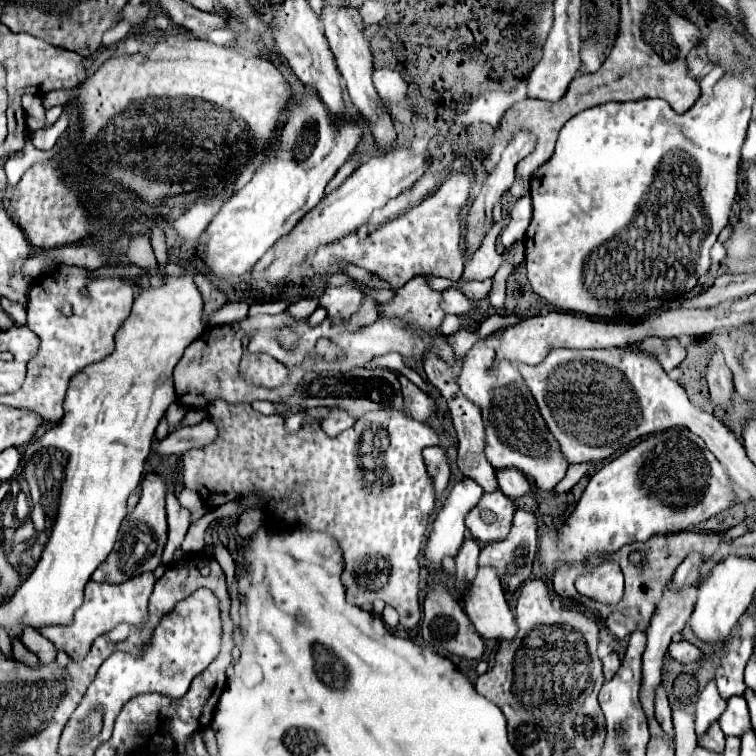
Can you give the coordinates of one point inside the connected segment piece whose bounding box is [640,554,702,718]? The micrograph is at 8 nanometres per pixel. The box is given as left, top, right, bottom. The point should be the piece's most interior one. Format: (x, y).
(676, 606)

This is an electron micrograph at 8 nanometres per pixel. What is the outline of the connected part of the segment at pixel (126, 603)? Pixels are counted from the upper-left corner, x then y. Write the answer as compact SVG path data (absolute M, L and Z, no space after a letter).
M144 572L122 584L98 584L98 582L90 580L86 586L84 604L74 614L74 624L46 626L40 632L48 640L52 640L58 650L64 650L72 660L78 662L80 658L84 658L84 654L88 654L94 638L98 638L100 634L106 634L108 630L116 628L122 622L136 626L136 628L140 628L148 622L148 598L152 594L154 582L156 582L156 578L152 572Z

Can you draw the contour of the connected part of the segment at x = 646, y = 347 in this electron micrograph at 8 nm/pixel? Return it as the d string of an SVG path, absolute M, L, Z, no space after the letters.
M646 338L638 346L632 346L632 348L628 346L628 350L638 350L638 352L652 354L666 372L676 368L686 356L684 344L680 344L678 340L662 340L662 338Z

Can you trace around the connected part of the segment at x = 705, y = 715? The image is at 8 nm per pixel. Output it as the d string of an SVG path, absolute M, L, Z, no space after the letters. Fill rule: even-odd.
M710 682L698 702L696 702L696 734L698 738L708 730L708 726L712 722L716 722L720 718L720 714L724 714L724 706L726 706L726 700L720 698L718 690L716 690L716 682Z

